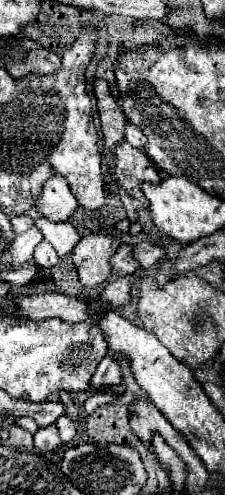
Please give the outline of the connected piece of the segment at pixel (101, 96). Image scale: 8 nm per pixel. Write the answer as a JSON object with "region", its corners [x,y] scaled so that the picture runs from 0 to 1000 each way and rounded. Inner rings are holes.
{"region":[[[453,158],[418,162],[418,190],[436,198],[436,230],[444,230],[453,271],[462,271],[462,295],[471,295],[471,303],[498,303],[516,291],[533,291],[551,283],[560,234],[524,210],[524,202],[489,190],[471,162],[453,162]]]}

